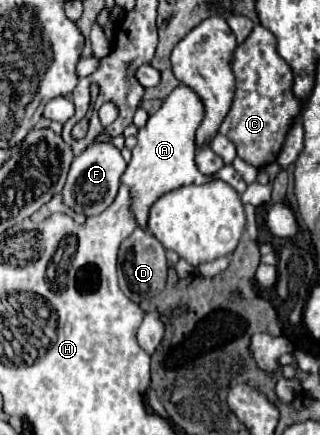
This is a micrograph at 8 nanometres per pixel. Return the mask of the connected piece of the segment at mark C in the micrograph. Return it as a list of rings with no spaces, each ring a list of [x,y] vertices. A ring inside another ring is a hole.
[[[255,26],[245,42],[233,50],[231,70],[235,76],[235,96],[229,114],[219,126],[219,134],[227,136],[235,144],[237,156],[257,170],[277,160],[293,118],[303,110],[303,102],[291,94],[293,72],[289,64],[277,56],[275,46],[277,42],[273,32],[263,26]]]

